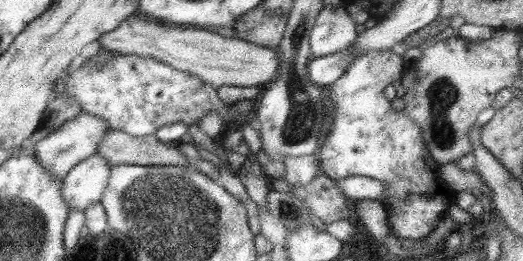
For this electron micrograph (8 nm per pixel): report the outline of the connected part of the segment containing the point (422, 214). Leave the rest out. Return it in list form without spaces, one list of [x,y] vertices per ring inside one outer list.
[[[390,50],[359,54],[332,84],[324,88],[328,119],[323,141],[315,154],[321,174],[334,182],[349,176],[367,176],[382,181],[387,191],[380,200],[387,212],[391,234],[400,240],[425,237],[435,220],[454,204],[455,192],[444,184],[438,166],[424,146],[416,122],[394,111],[382,94],[385,86],[400,80],[402,59]]]

